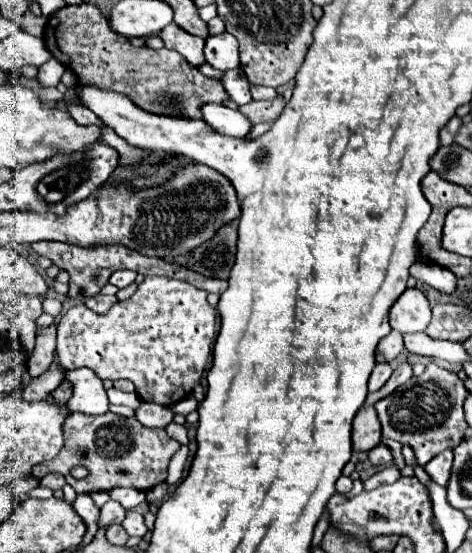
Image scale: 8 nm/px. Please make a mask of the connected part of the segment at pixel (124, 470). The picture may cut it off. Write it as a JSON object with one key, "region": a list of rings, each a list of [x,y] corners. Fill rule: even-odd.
{"region":[[[112,411],[104,415],[70,413],[64,421],[64,447],[52,461],[34,465],[32,475],[44,477],[48,473],[62,473],[76,493],[110,491],[114,487],[134,487],[146,491],[166,481],[168,461],[178,447],[180,443],[168,437],[164,429],[144,427],[138,419],[126,419],[114,415]],[[74,467],[86,467],[88,475],[84,479],[72,477],[70,471]]]}

